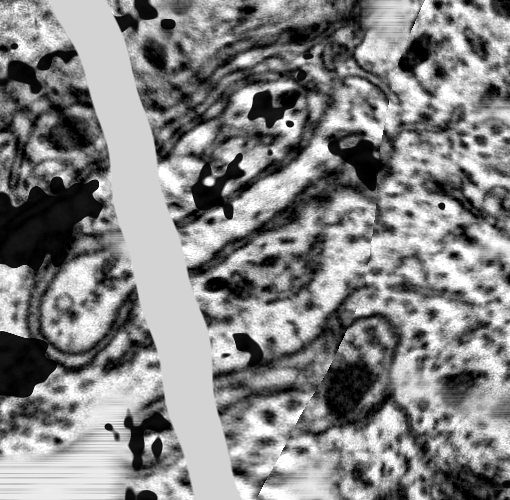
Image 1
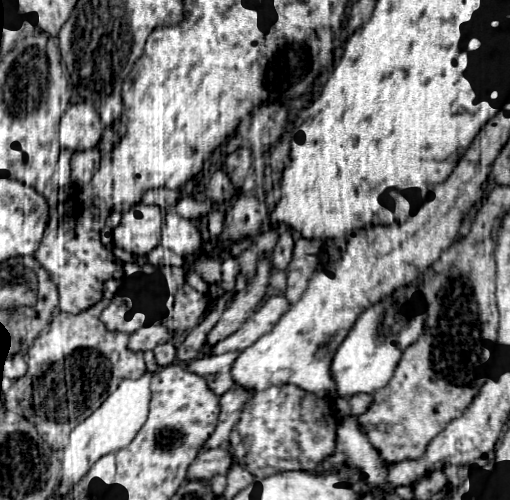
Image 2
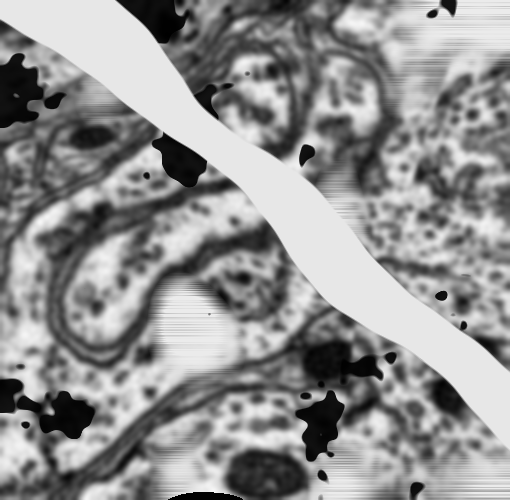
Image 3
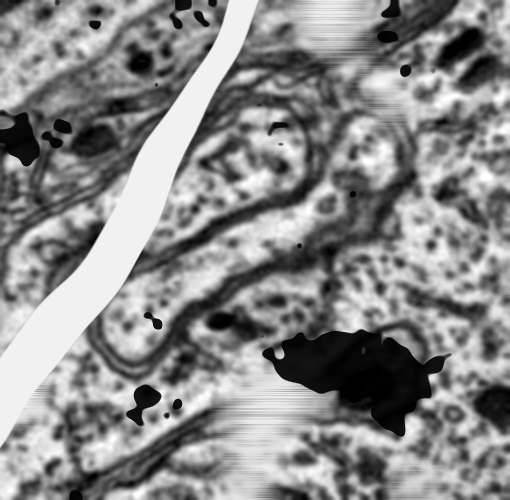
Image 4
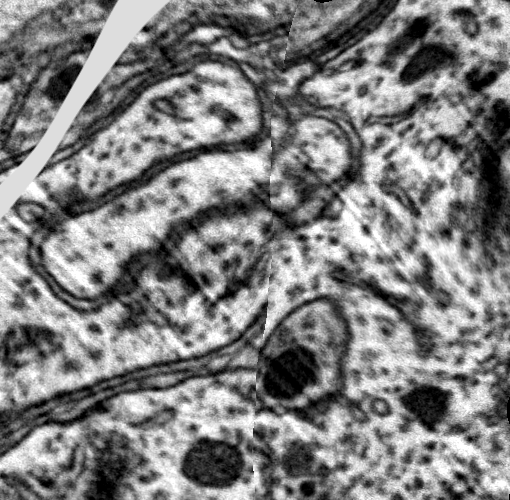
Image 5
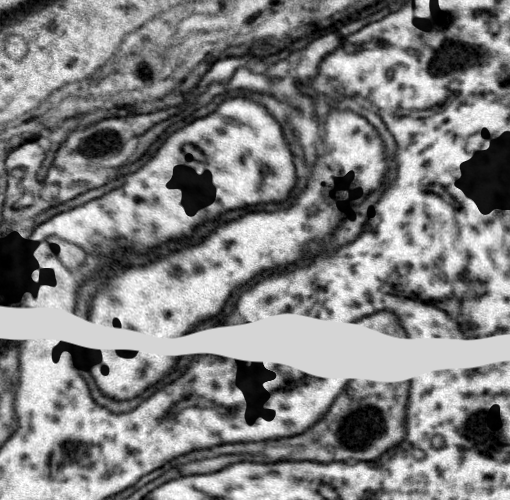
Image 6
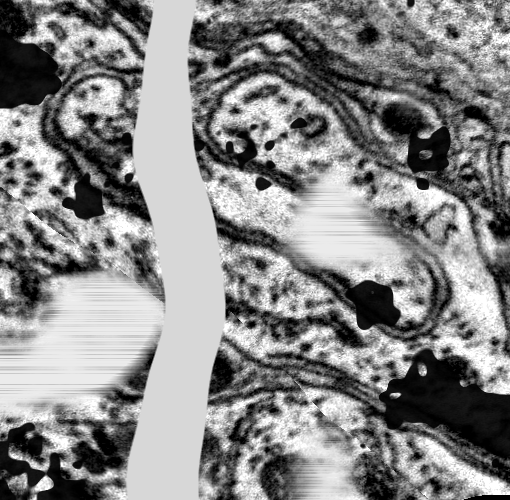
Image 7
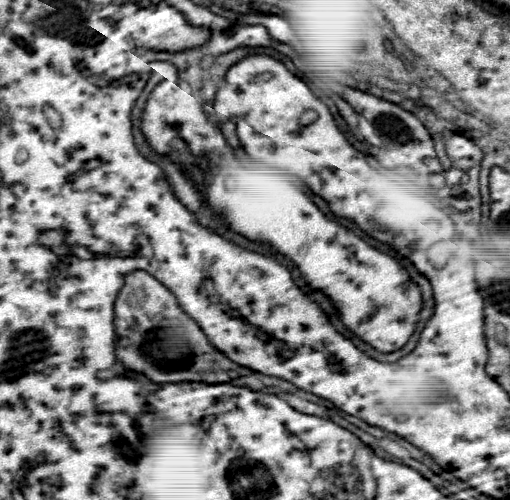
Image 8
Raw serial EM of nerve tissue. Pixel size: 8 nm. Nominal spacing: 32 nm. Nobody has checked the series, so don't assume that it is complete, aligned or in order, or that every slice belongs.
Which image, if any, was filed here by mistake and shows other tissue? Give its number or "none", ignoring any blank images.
2

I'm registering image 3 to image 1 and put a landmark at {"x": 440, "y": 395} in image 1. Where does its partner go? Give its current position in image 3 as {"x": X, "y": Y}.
{"x": 433, "y": 401}

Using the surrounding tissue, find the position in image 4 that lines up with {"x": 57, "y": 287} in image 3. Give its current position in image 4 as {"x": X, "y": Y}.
{"x": 52, "y": 282}

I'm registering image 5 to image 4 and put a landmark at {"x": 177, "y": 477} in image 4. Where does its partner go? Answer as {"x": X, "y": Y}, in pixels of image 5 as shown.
{"x": 113, "y": 424}

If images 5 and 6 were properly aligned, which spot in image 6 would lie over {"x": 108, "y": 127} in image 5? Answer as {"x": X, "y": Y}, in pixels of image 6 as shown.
{"x": 137, "y": 170}

